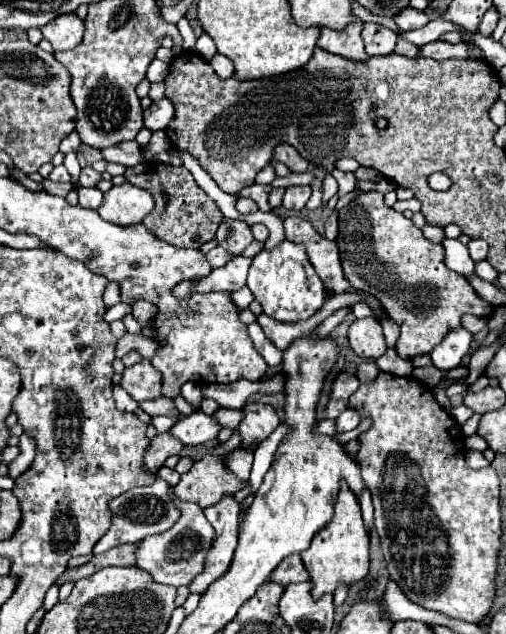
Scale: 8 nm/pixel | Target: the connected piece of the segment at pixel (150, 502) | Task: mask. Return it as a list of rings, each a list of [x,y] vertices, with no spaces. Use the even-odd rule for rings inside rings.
[[[156,478],[156,482],[152,482],[148,486],[138,486],[138,488],[132,488],[120,496],[112,498],[108,508],[112,514],[110,528],[92,548],[92,556],[102,554],[102,552],[106,552],[114,546],[126,544],[126,542],[142,542],[142,538],[146,538],[148,534],[166,532],[178,520],[178,510],[174,508],[174,504],[168,498],[168,484],[160,478]]]

